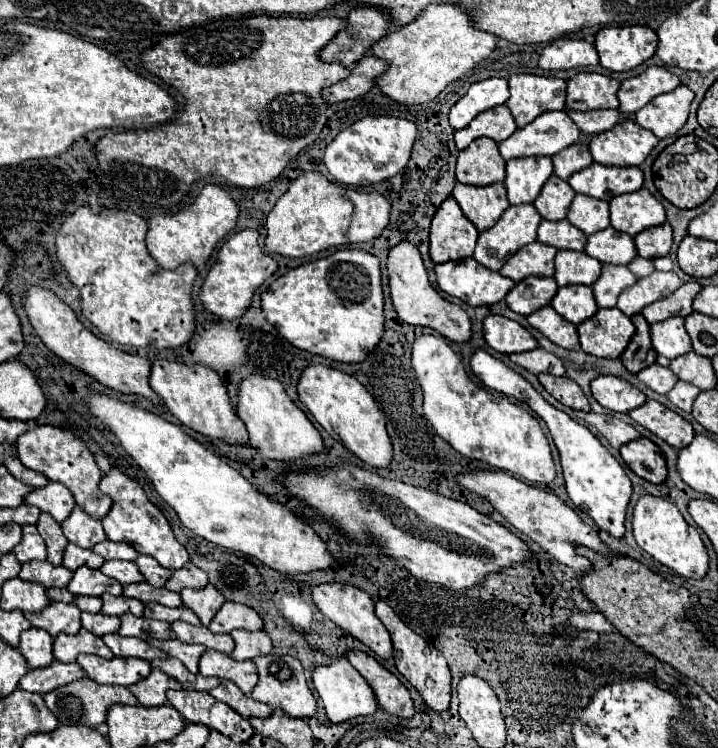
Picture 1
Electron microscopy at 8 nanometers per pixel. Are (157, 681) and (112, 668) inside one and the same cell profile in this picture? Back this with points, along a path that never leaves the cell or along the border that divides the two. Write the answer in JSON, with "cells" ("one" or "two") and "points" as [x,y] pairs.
{"cells":"two","points":[[128,688],[141,681],[141,679],[148,677],[152,668]]}

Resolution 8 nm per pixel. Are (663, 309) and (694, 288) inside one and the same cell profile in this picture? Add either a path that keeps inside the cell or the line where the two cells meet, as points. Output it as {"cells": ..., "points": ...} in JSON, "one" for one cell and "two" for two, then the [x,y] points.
{"cells":"one","points":[[679,299]]}

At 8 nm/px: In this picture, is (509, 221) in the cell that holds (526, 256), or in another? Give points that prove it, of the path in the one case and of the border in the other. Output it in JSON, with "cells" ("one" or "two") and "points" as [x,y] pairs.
{"cells":"two","points":[[499,272],[511,255],[517,253],[521,247],[525,247],[525,245],[536,240]]}

